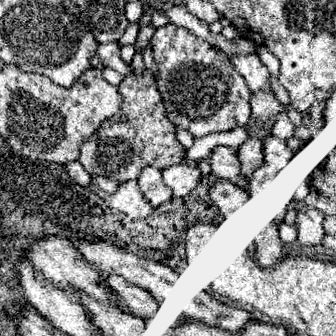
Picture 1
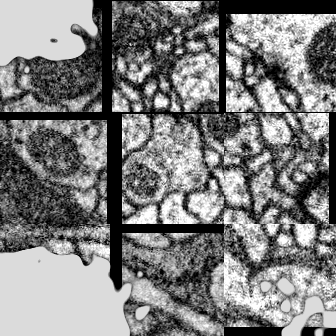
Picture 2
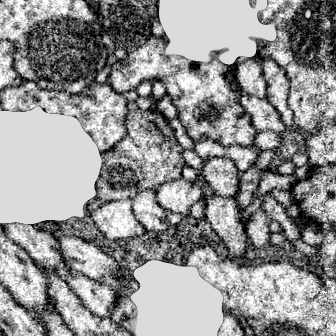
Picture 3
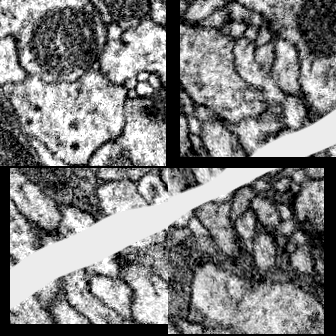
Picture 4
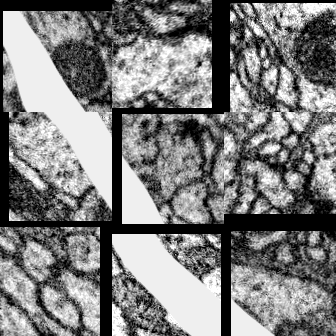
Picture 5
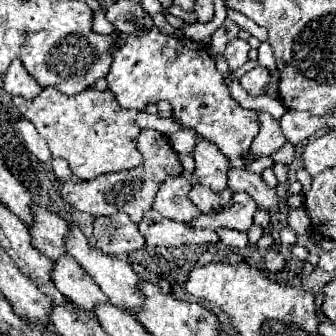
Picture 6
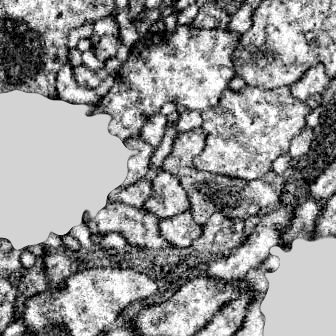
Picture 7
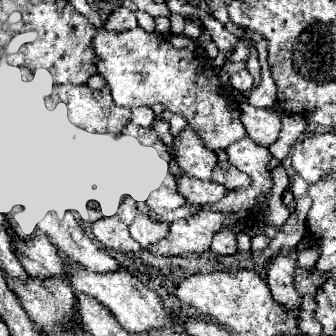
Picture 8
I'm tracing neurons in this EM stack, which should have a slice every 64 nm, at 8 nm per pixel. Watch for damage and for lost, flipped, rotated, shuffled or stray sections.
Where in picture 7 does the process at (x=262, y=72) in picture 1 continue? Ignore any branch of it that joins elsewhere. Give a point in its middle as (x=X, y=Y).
(x=84, y=77)

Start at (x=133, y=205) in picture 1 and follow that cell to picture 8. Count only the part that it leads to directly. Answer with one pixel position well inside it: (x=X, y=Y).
(x=115, y=235)

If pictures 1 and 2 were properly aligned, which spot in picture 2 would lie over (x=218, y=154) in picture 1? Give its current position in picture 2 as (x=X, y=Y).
(x=232, y=183)

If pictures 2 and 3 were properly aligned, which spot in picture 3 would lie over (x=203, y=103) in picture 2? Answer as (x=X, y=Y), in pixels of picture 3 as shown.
(x=196, y=96)

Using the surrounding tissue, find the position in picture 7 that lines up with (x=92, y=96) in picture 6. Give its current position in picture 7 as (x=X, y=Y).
(x=243, y=96)

